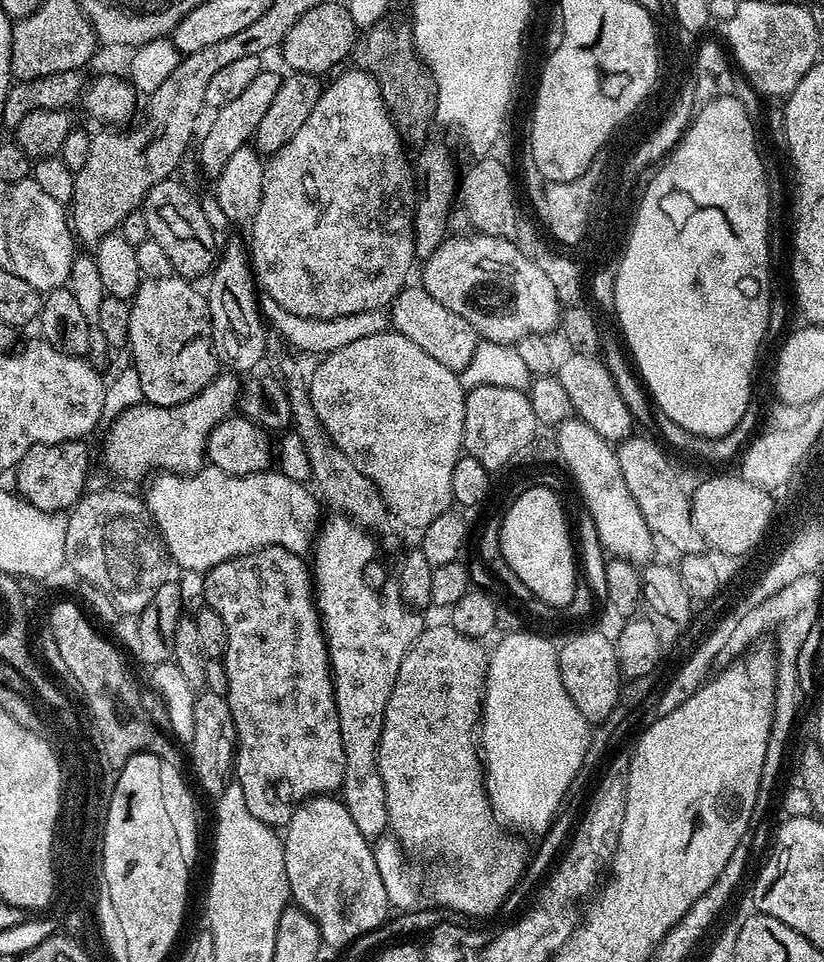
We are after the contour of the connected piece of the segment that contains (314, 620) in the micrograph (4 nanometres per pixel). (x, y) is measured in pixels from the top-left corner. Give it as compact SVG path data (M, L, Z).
M270 546L222 562L211 568L209 572L203 573L202 580L204 580L203 603L207 607L213 608L222 617L222 622L226 622L228 641L222 661L226 670L226 678L229 679L226 697L236 727L235 783L242 786L242 798L246 798L246 810L250 810L250 814L254 814L254 818L258 818L263 824L287 826L290 818L296 812L296 807L303 804L304 801L321 794L339 793L344 787L344 771L346 770L346 754L342 750L342 730L338 722L338 710L332 685L332 664L328 660L328 641L324 639L320 612L316 609L314 577L310 571L309 561L285 548Z

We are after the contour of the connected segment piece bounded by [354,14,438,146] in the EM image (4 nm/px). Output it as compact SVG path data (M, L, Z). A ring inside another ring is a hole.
M393 14L385 15L383 20L376 21L363 33L362 38L357 39L354 49L354 61L357 69L369 72L378 82L378 90L384 99L384 105L388 107L388 117L396 124L396 129L401 140L405 145L420 146L429 139L428 131L431 130L432 124L436 120L436 103L438 94L436 93L436 83L423 60L420 59L420 53L416 50L416 43L412 37L412 25L407 19L399 20Z

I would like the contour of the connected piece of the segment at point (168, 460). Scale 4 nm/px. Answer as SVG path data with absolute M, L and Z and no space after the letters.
M227 370L221 371L194 398L182 402L178 406L154 406L143 402L130 409L126 409L119 417L107 425L108 433L104 436L104 464L116 476L124 480L140 480L153 474L174 472L177 474L191 474L199 472L206 464L208 450L208 435L216 429L222 421L233 415L240 399L242 380L239 375Z

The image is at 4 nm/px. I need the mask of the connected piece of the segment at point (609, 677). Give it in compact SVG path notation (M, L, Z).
M580 632L558 648L560 673L566 686L566 694L578 706L589 725L596 726L605 720L618 702L622 685L620 663L616 657L616 645L600 632Z

